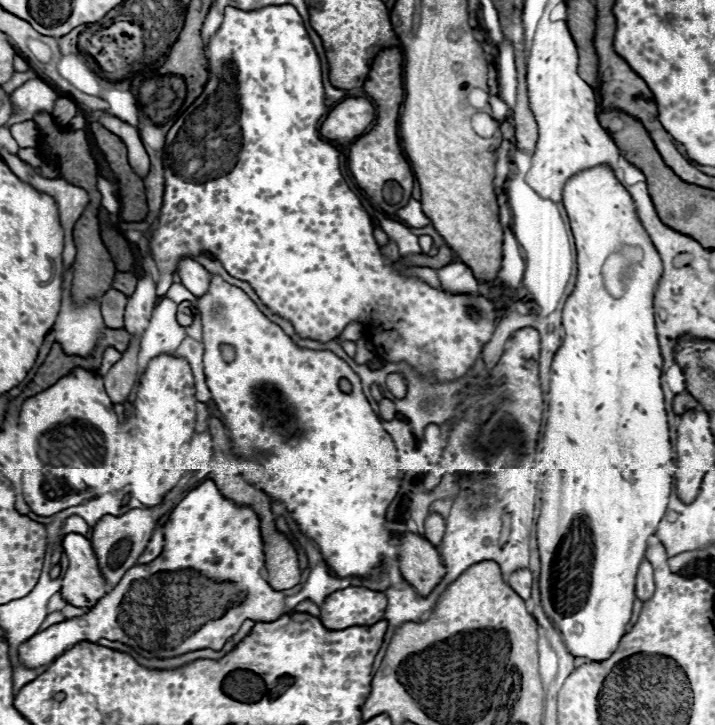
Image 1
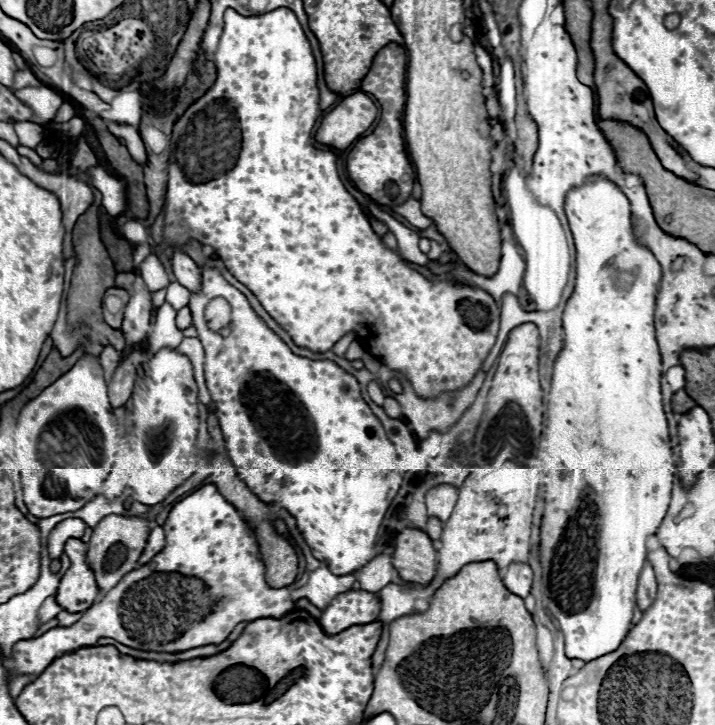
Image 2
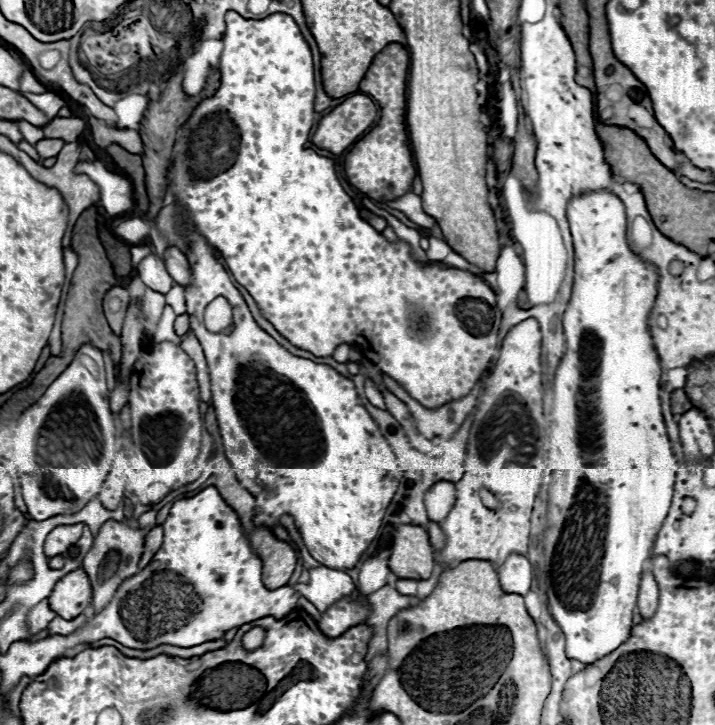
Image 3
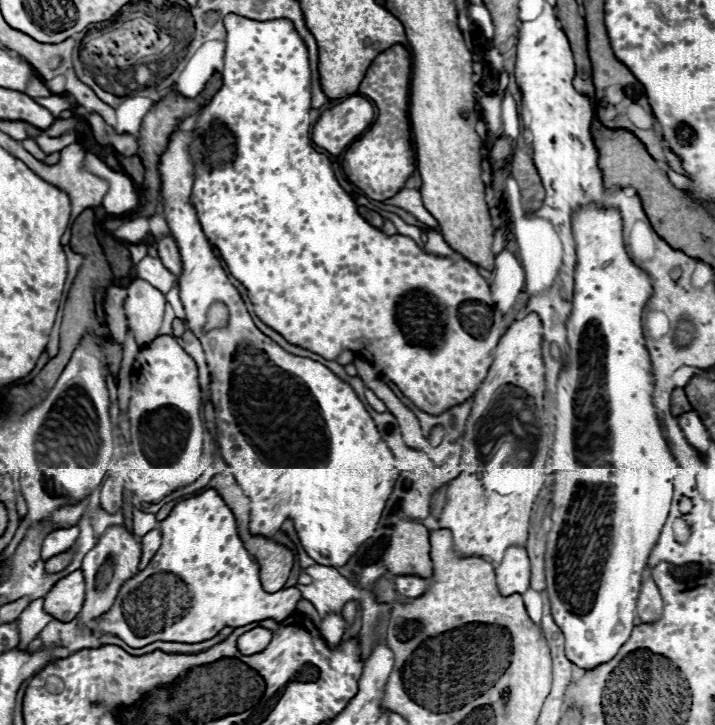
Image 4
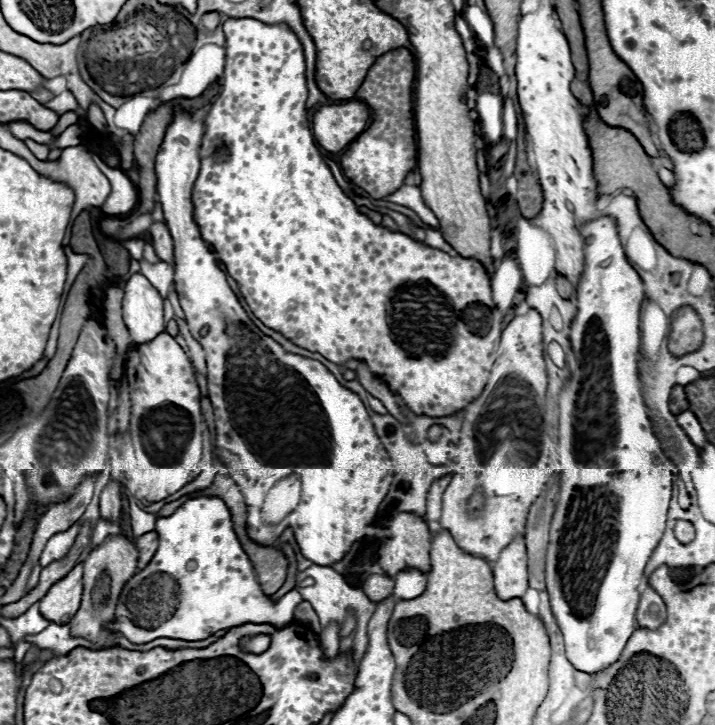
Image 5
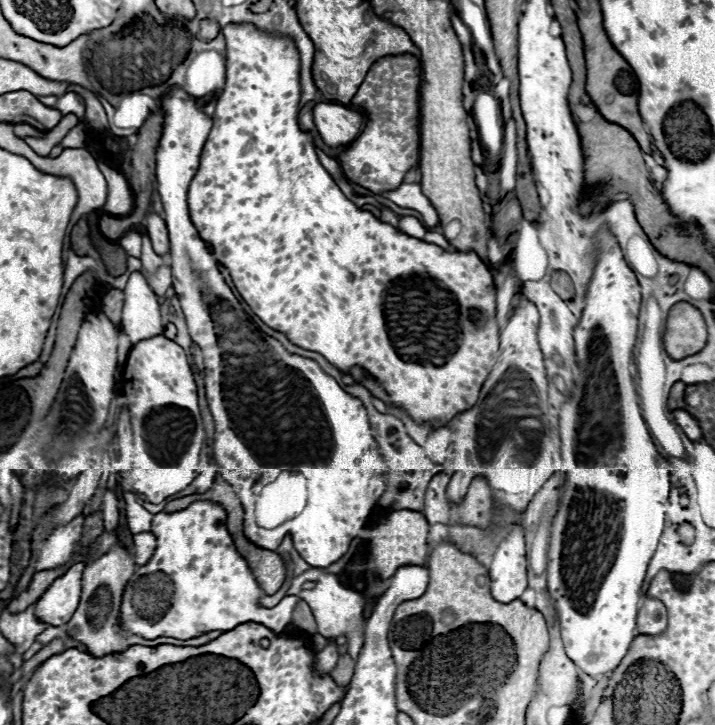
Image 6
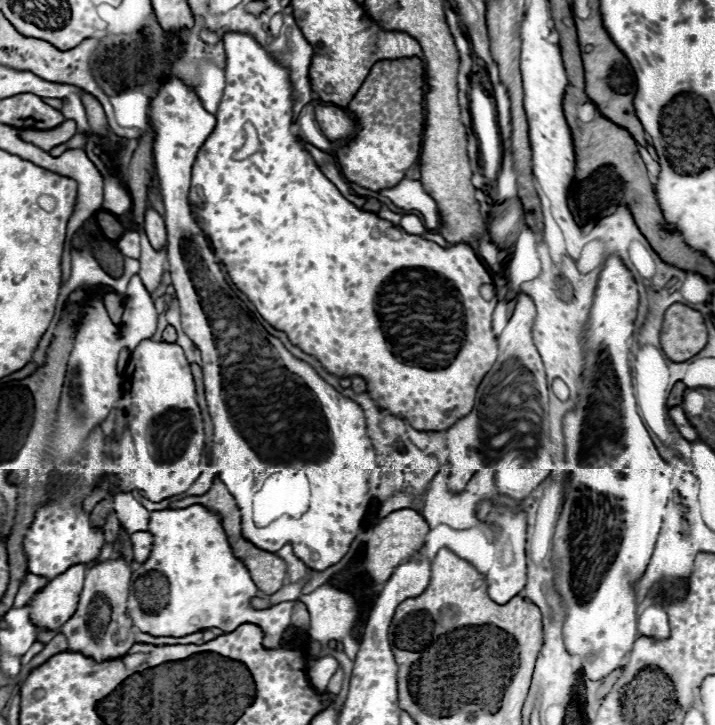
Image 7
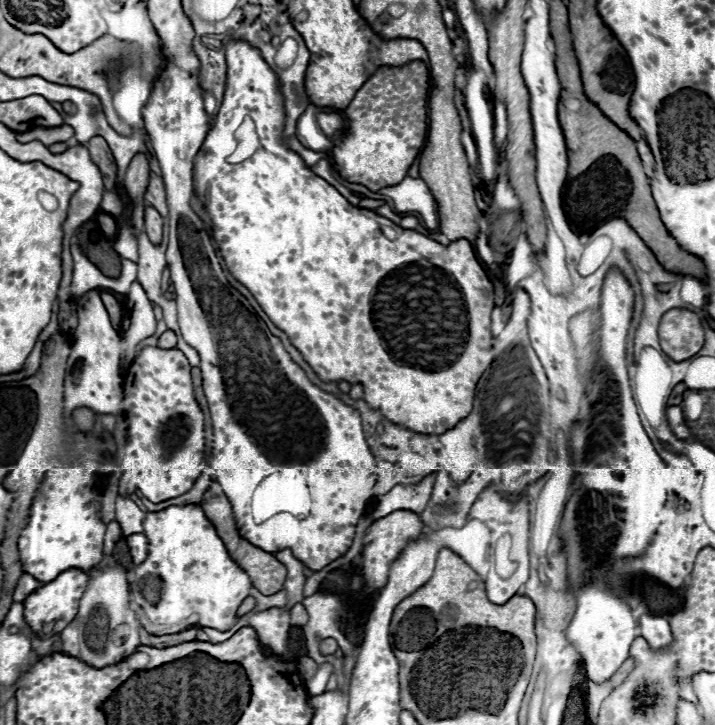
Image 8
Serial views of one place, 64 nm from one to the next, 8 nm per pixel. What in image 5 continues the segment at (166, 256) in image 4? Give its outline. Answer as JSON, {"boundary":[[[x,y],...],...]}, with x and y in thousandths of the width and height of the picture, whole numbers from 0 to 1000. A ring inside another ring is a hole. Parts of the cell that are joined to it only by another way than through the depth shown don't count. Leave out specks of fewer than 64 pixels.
{"boundary":[[[213,309],[210,323],[213,323],[213,337],[215,337],[221,356],[243,367],[243,337],[241,337],[241,326],[235,314],[229,309]]]}

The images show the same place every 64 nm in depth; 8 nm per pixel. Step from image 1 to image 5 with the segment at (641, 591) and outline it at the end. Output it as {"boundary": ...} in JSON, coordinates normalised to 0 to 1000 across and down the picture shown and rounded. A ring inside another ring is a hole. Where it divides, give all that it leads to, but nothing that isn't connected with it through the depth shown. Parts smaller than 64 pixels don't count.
{"boundary":[[[903,808],[903,814],[895,822],[895,833],[892,833],[892,861],[895,866],[920,866],[929,861],[931,852],[931,836],[926,830],[926,825],[917,819],[915,811]]]}

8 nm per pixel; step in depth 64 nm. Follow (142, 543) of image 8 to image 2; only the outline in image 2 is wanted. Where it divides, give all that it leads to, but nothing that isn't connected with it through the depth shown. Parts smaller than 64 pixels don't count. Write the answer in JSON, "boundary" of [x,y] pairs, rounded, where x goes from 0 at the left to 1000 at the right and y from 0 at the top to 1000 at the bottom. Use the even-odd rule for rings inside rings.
{"boundary":[[[218,726],[218,728],[213,728],[213,734],[207,739],[207,750],[204,750],[204,756],[201,756],[193,778],[199,781],[199,778],[210,775],[227,756],[229,756],[229,731],[224,726]]]}

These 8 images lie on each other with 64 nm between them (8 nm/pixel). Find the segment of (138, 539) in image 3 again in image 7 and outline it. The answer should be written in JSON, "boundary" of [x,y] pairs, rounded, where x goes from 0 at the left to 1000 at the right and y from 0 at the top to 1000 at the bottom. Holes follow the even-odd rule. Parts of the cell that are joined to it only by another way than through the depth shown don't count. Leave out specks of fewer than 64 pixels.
{"boundary":[[[171,767],[159,772],[137,775],[120,786],[120,800],[117,800],[117,814],[112,819],[109,841],[87,863],[87,874],[95,880],[95,897],[126,905],[134,913],[145,913],[151,908],[173,905],[173,899],[179,899],[190,888],[185,874],[187,866],[182,863],[182,855],[176,852],[182,792],[185,792],[182,778]],[[176,863],[179,863],[179,872],[173,869]]]}

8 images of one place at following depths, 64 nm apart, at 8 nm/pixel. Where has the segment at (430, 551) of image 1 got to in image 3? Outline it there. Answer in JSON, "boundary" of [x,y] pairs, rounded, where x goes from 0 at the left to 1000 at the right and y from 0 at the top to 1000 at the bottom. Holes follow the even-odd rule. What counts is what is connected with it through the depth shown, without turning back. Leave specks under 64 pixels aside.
{"boundary":[[[562,723],[551,737],[545,786],[557,797],[599,800],[607,783],[607,759],[590,726]]]}

